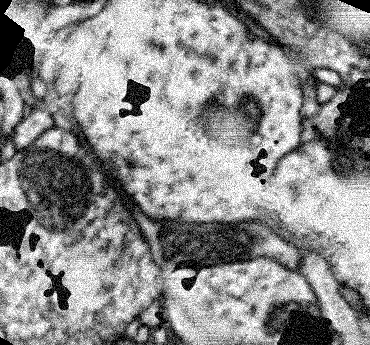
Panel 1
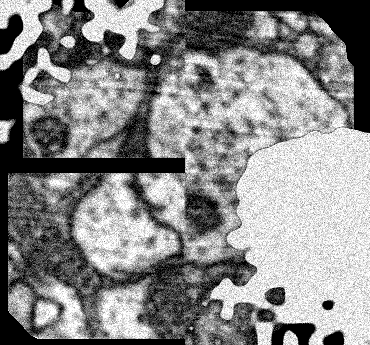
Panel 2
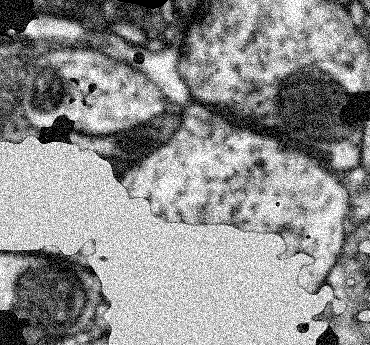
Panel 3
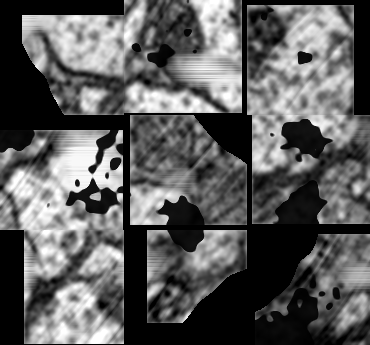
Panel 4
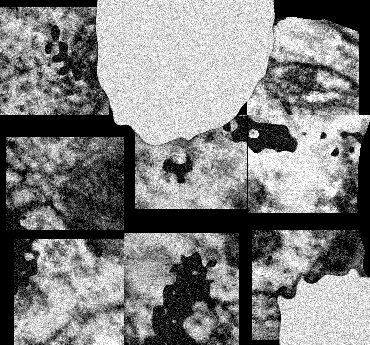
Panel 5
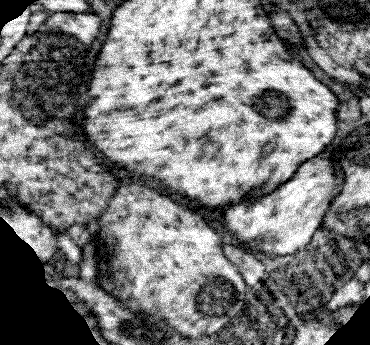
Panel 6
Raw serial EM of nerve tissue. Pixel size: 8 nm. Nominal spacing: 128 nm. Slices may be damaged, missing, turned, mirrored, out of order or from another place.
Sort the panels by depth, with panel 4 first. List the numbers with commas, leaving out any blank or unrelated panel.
4, 6, 2, 3, 1, 5

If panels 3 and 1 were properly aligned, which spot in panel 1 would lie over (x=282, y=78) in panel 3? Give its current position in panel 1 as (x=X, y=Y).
(x=69, y=229)

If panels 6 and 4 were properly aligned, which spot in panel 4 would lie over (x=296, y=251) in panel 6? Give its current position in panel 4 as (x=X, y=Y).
(x=191, y=195)

